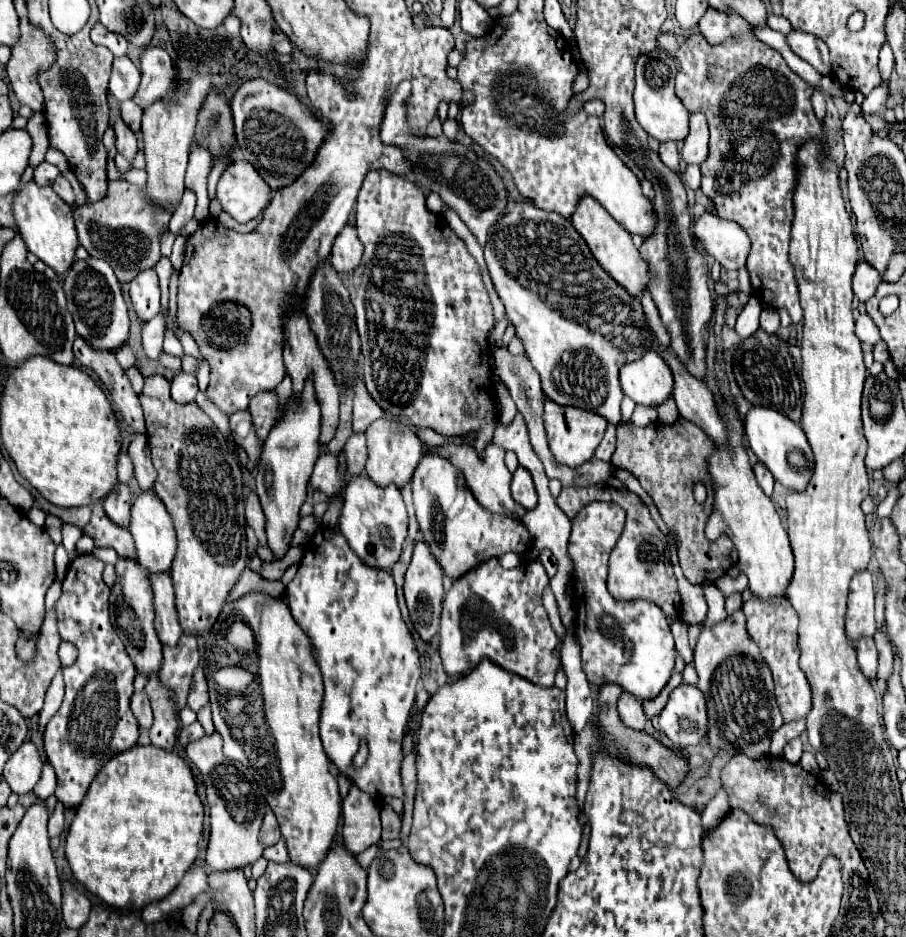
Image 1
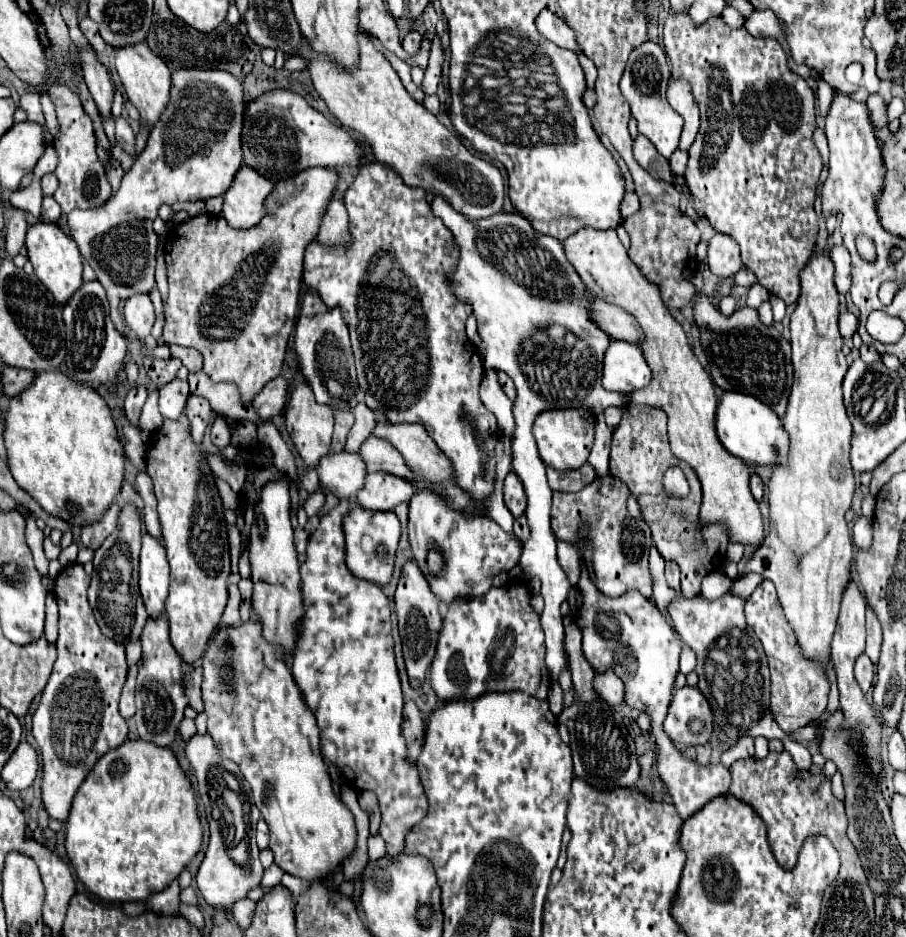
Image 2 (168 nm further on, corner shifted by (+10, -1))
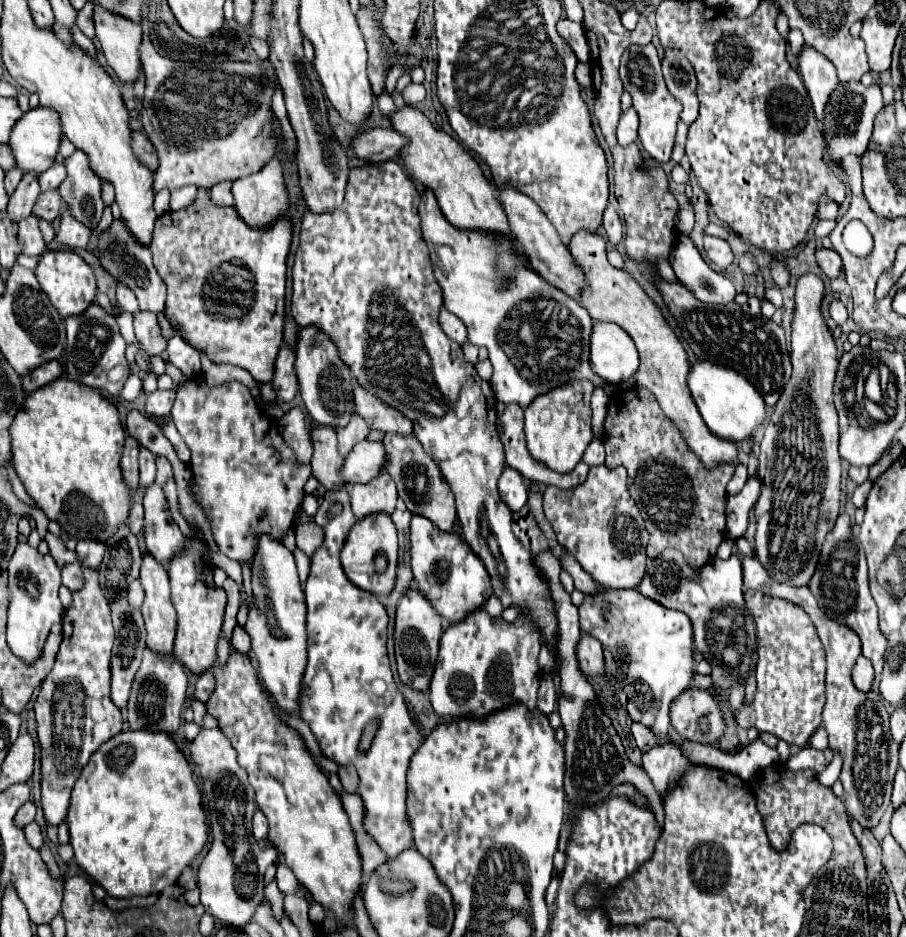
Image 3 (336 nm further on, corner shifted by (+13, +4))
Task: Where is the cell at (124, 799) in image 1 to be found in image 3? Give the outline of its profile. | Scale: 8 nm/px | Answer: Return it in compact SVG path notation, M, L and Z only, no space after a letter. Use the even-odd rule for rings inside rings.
M121 732L117 736L113 736L111 740L107 740L87 762L87 766L83 768L79 780L73 786L71 792L71 804L69 804L69 814L67 814L67 826L69 826L69 834L71 834L71 846L75 850L75 862L99 884L107 890L109 896L113 898L133 898L133 896L149 896L153 892L163 892L167 886L171 886L183 872L183 868L187 868L193 858L201 852L201 848L207 842L207 826L205 826L205 812L201 808L201 794L197 784L193 782L193 772L185 760L185 756L179 752L179 748L175 746L175 742L171 740L169 734L165 732Z

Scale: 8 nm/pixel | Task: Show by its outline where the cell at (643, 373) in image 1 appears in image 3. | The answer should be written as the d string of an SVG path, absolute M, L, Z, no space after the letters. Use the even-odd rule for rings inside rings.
M595 322L591 334L591 368L609 384L631 378L639 368L639 358L627 332L611 322Z

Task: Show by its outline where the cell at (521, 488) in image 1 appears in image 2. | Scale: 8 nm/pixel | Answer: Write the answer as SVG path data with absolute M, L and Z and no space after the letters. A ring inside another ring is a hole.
M510 471L504 479L504 503L514 517L524 515L526 511L526 493L520 477L514 471Z

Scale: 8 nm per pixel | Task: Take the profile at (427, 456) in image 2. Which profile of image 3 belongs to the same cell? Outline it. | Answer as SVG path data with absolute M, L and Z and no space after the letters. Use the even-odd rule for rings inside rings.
M355 386L355 406L357 414L363 416L371 430L397 432L407 436L413 434L413 424L411 420L407 420L407 416L403 416L397 408L381 404L379 398L371 396L371 392L363 390L361 386Z

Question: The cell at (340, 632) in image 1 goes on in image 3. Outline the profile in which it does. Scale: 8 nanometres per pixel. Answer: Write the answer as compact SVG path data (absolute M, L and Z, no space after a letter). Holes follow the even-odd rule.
M347 488L327 490L315 518L325 530L323 546L311 558L311 572L305 582L307 602L307 668L301 680L299 710L311 726L323 754L341 766L355 766L359 774L359 796L365 802L365 830L375 838L387 858L399 856L413 842L405 814L407 768L411 756L423 742L417 724L411 720L403 694L393 682L387 658L387 612L375 594L363 592L347 580L339 552L355 516ZM331 504L343 504L339 516L327 518ZM377 722L377 732L367 752L359 752L361 734L367 724Z

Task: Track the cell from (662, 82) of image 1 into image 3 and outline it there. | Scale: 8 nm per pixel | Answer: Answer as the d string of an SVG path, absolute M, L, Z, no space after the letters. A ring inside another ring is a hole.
M653 44L629 46L623 52L619 74L621 74L625 90L633 98L633 108L639 114L639 140L643 144L643 150L649 152L655 160L667 162L671 158L671 150L675 142L675 126L679 122L681 104L679 100L669 96L669 90L661 74L661 58L659 58L657 48Z

